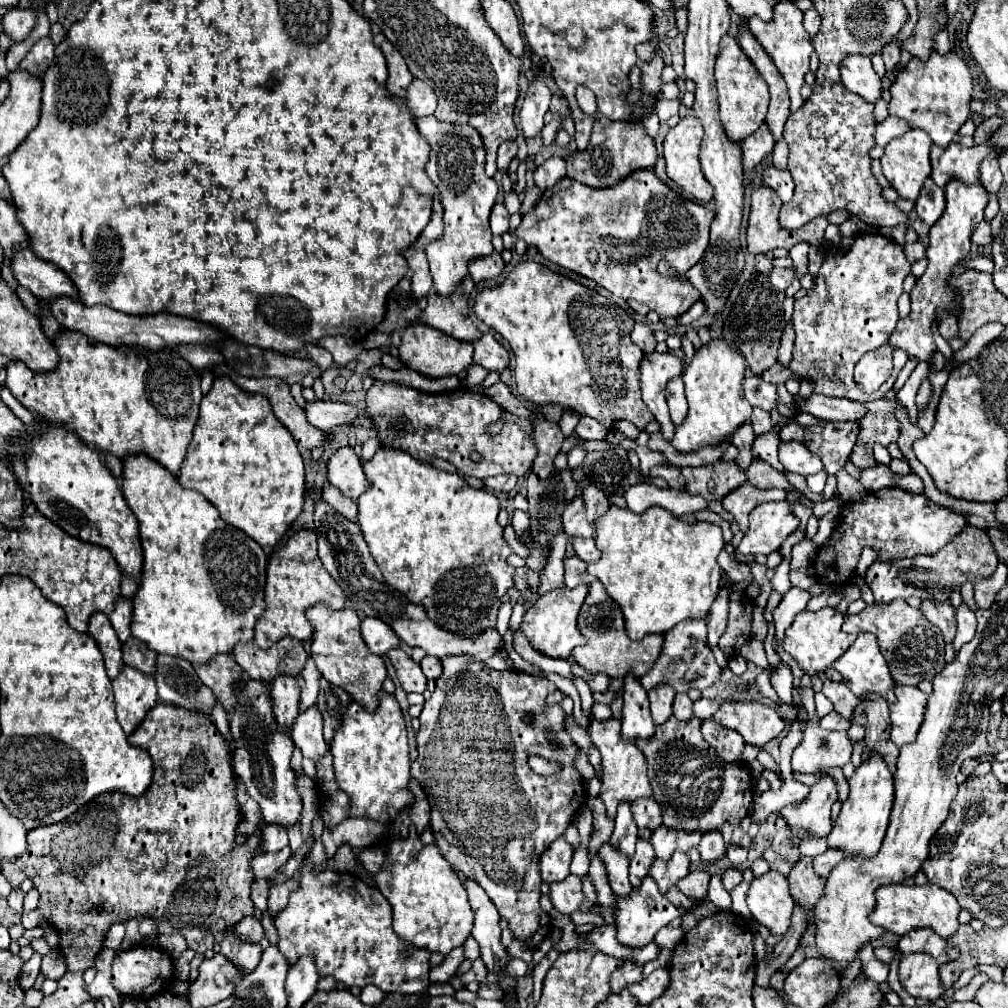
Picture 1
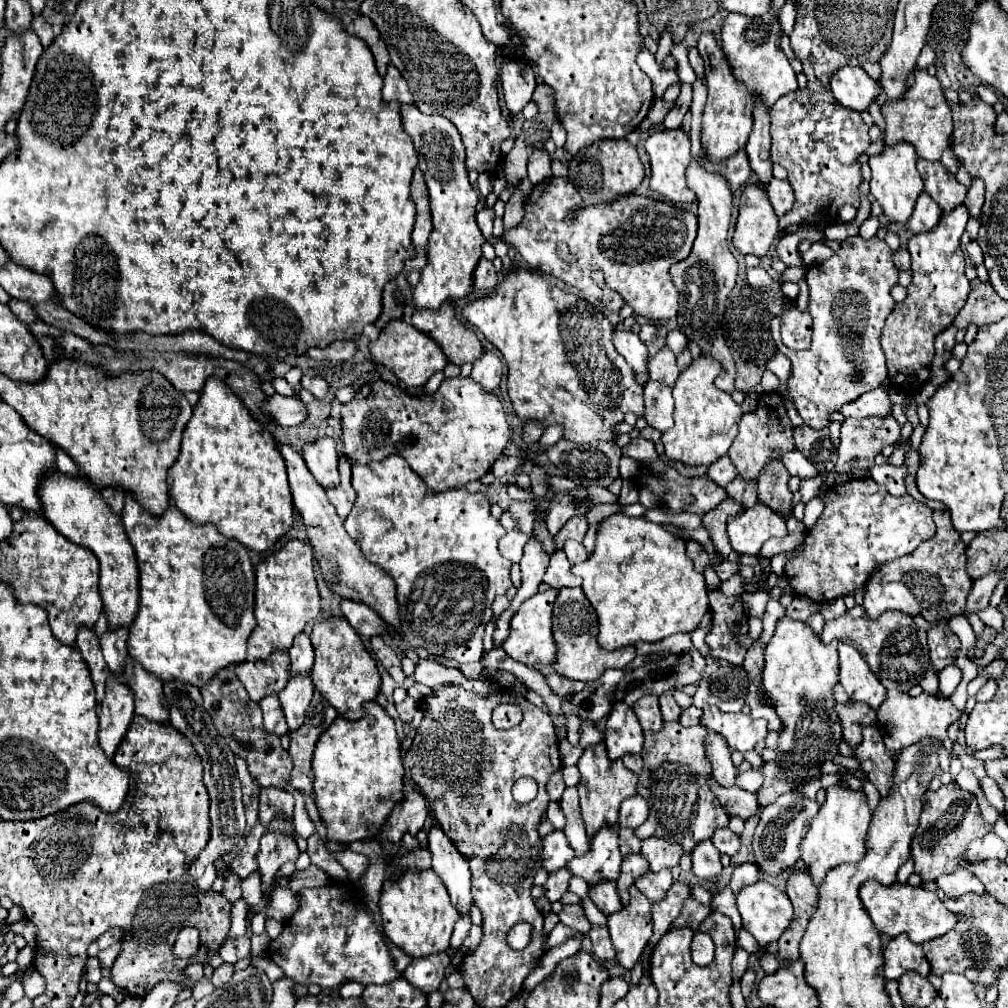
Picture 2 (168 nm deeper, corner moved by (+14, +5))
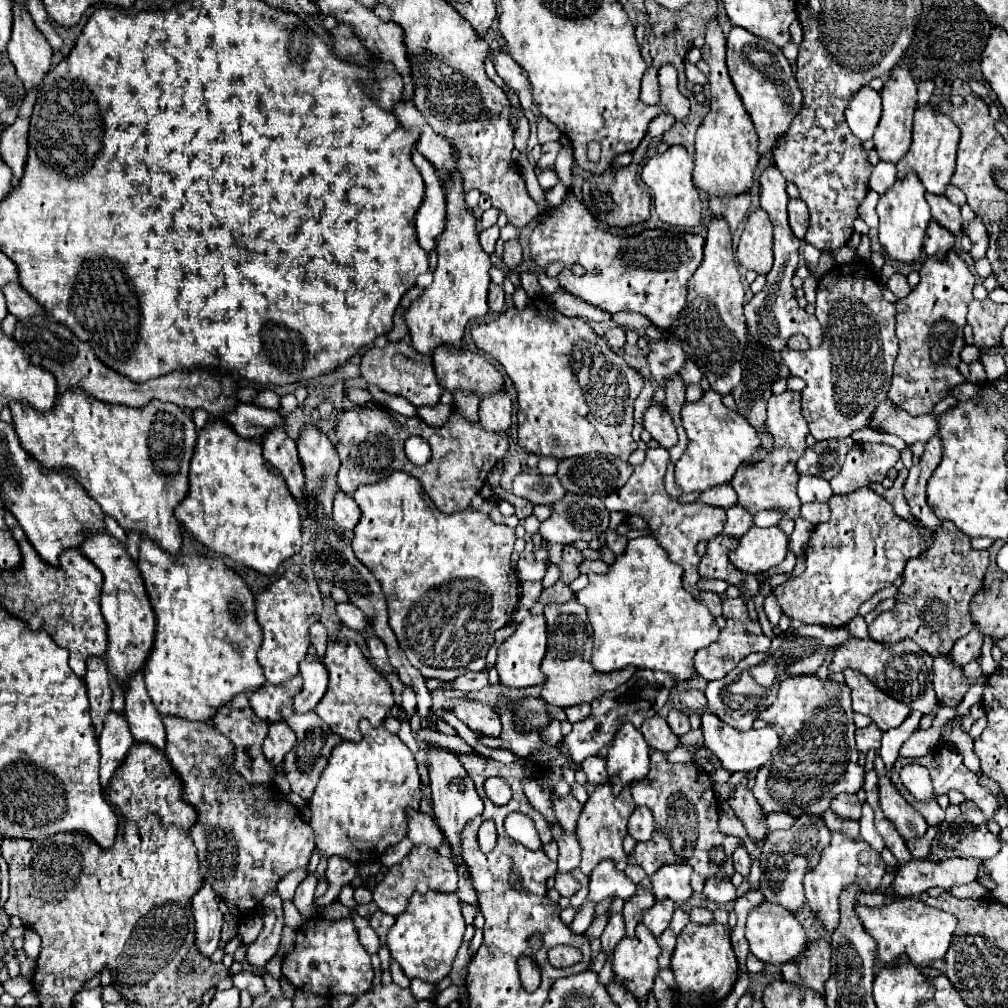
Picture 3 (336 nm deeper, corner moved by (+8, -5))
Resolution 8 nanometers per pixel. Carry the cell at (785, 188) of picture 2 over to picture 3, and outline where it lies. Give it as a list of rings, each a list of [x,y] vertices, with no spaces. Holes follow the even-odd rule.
[[[801,198],[789,200],[789,224],[791,224],[793,234],[803,240],[809,228],[809,212],[807,212],[807,204],[803,204]]]

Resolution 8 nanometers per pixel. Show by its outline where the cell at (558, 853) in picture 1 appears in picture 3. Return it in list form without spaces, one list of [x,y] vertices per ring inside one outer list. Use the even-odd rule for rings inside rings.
[[[555,824],[551,830],[553,840],[559,846],[559,860],[557,860],[559,872],[571,872],[581,862],[581,842],[575,834],[565,834],[559,824]]]

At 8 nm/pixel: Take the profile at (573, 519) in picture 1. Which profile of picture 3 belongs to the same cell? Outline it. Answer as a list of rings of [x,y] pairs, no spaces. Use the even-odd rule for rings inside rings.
[[[565,494],[563,500],[559,500],[553,506],[553,514],[549,520],[541,522],[539,534],[557,544],[573,544],[573,542],[591,542],[603,534],[603,530],[609,528],[609,512],[601,506],[601,500],[595,496],[585,494]]]

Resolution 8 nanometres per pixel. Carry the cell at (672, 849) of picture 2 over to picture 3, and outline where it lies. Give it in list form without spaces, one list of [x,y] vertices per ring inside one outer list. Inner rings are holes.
[[[679,864],[679,866],[663,866],[653,878],[651,878],[651,886],[653,886],[653,894],[657,900],[673,900],[677,904],[683,904],[691,898],[693,890],[691,890],[691,874],[693,868],[687,868],[687,864]]]

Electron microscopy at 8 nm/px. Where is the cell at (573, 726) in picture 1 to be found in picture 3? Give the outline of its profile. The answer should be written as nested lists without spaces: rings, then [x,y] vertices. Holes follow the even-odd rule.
[[[467,672],[459,678],[455,678],[453,682],[447,682],[445,688],[449,690],[459,690],[463,694],[469,694],[469,692],[475,692],[475,690],[481,690],[487,686],[487,674],[485,672]]]

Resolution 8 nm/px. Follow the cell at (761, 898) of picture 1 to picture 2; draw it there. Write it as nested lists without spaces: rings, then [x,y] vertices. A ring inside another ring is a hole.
[[[765,880],[743,886],[737,894],[737,908],[743,918],[743,928],[749,930],[761,946],[777,942],[793,918],[793,906],[791,906],[787,894]]]

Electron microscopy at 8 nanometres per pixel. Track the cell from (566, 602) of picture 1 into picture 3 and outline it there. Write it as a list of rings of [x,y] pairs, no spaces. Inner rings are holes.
[[[529,616],[525,618],[513,636],[509,636],[501,646],[499,646],[499,656],[497,656],[497,674],[499,682],[509,688],[527,688],[527,686],[541,686],[543,684],[543,674],[539,672],[539,664],[543,660],[543,652],[547,648],[547,630],[545,630],[545,616]]]

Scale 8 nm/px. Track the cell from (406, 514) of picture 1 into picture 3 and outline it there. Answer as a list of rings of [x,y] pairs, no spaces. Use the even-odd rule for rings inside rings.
[[[393,472],[379,484],[357,488],[353,498],[361,508],[361,520],[351,540],[353,552],[381,582],[389,608],[389,624],[409,662],[421,670],[425,678],[445,682],[469,670],[481,672],[487,650],[493,644],[493,634],[511,622],[519,600],[519,580],[511,566],[515,530],[505,524],[495,524],[487,514],[473,508],[457,514],[439,512],[423,492],[419,480],[407,472]]]

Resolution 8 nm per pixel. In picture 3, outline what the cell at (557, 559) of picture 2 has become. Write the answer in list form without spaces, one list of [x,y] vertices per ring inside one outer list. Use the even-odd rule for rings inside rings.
[[[559,580],[555,586],[543,590],[539,602],[545,604],[545,606],[547,606],[547,604],[565,604],[567,600],[571,600],[571,596],[573,596],[573,594],[571,594],[571,588]]]

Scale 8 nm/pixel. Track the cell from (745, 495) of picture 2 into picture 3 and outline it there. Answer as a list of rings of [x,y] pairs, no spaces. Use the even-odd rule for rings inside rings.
[[[739,504],[727,508],[725,514],[727,514],[727,524],[725,524],[723,536],[741,538],[753,526],[753,516],[747,514],[745,508],[739,508]]]

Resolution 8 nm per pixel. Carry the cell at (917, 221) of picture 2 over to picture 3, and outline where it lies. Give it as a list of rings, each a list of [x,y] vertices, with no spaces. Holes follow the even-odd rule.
[[[931,222],[927,228],[927,236],[925,236],[925,254],[945,258],[947,252],[953,248],[955,248],[955,238],[951,236],[951,232],[947,232],[945,228],[939,228],[939,224]]]

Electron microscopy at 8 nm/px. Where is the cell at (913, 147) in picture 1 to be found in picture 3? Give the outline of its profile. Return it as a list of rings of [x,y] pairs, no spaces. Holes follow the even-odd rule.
[[[909,172],[907,180],[895,182],[895,186],[879,198],[877,214],[879,214],[879,244],[885,248],[887,258],[891,258],[893,262],[905,262],[905,264],[919,260],[925,230],[931,222],[931,212],[925,200],[925,188],[923,184],[919,184],[919,178],[915,176],[915,172]]]

